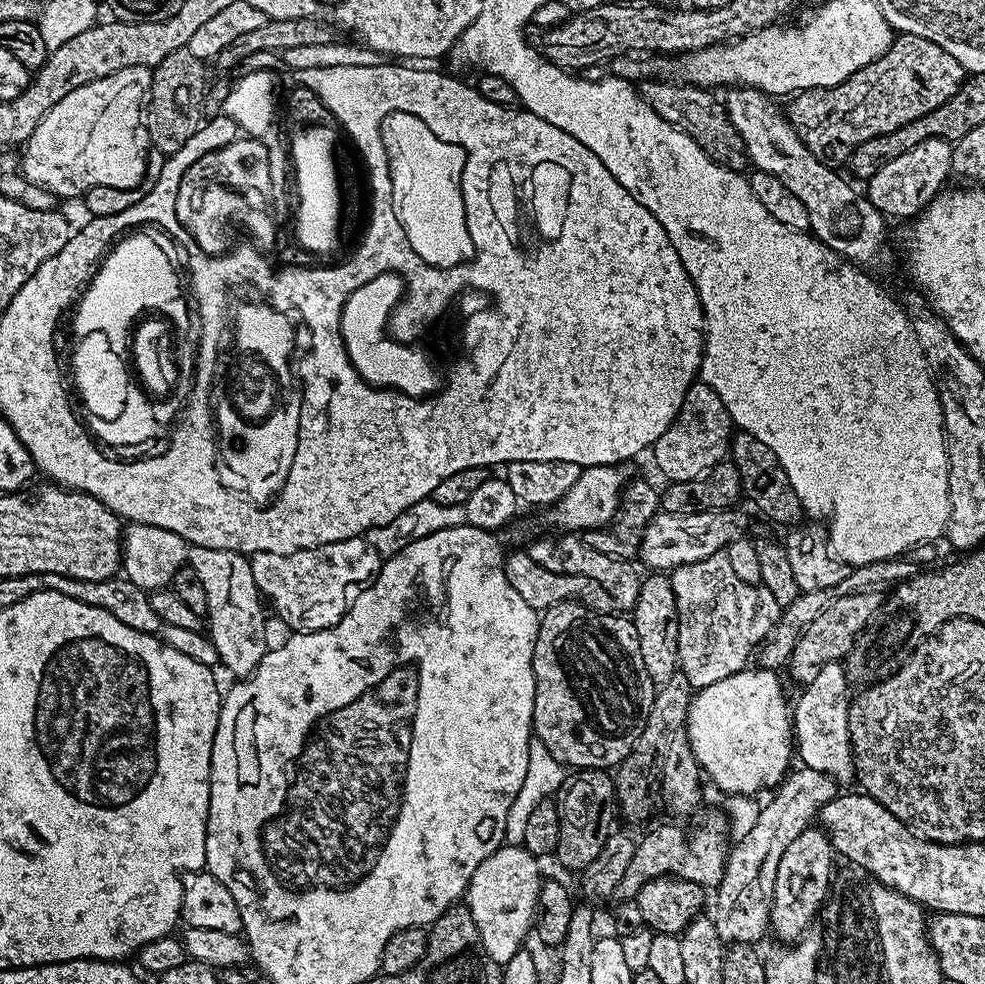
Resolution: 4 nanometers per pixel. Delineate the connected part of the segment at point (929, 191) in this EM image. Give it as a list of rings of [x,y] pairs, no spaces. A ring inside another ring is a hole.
[[[923,139],[917,146],[894,158],[889,165],[882,166],[866,184],[866,195],[871,204],[885,217],[915,217],[923,211],[929,200],[941,191],[946,178],[951,177],[953,145],[944,139]]]

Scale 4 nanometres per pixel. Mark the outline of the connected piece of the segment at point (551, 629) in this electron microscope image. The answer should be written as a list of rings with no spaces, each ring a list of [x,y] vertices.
[[[564,600],[561,604],[556,604],[553,608],[543,609],[542,615],[540,616],[540,629],[538,630],[538,638],[536,639],[536,645],[534,646],[534,714],[532,715],[532,730],[535,739],[542,742],[542,746],[546,746],[546,750],[550,750],[550,754],[554,754],[554,758],[558,763],[564,765],[565,769],[568,770],[579,770],[587,768],[599,768],[605,770],[612,770],[623,762],[628,754],[631,753],[632,747],[638,741],[639,734],[641,734],[643,727],[646,726],[646,720],[649,717],[651,703],[654,702],[657,685],[653,684],[650,674],[646,674],[646,662],[642,662],[642,650],[638,650],[638,634],[636,633],[636,627],[632,625],[631,619],[624,614],[613,614],[612,612],[595,612],[590,610],[585,604],[581,604],[574,600]]]

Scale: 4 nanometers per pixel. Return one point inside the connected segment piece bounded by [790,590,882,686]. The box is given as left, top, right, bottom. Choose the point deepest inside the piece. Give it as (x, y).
(829, 638)

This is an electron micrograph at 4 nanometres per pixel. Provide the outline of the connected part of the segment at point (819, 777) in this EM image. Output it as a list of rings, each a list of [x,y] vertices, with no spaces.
[[[805,766],[798,768],[781,781],[768,805],[766,802],[761,807],[750,834],[731,845],[724,877],[714,892],[714,919],[725,945],[756,944],[763,938],[764,931],[769,931],[774,880],[778,878],[778,862],[782,862],[786,846],[817,819],[820,809],[839,795],[839,783],[830,775]]]

